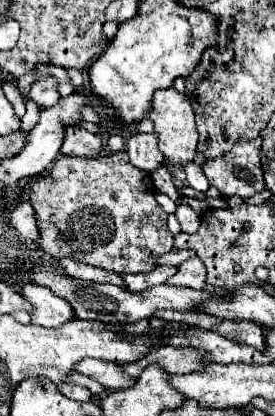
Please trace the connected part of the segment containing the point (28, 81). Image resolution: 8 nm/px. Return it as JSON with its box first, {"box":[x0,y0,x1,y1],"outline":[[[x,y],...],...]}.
{"box":[17,66,36,101],"outline":[[[36,66],[33,67],[30,73],[19,77],[17,81],[18,89],[20,89],[19,91],[25,101],[27,100],[31,85],[35,81],[34,72],[36,72]]]}

